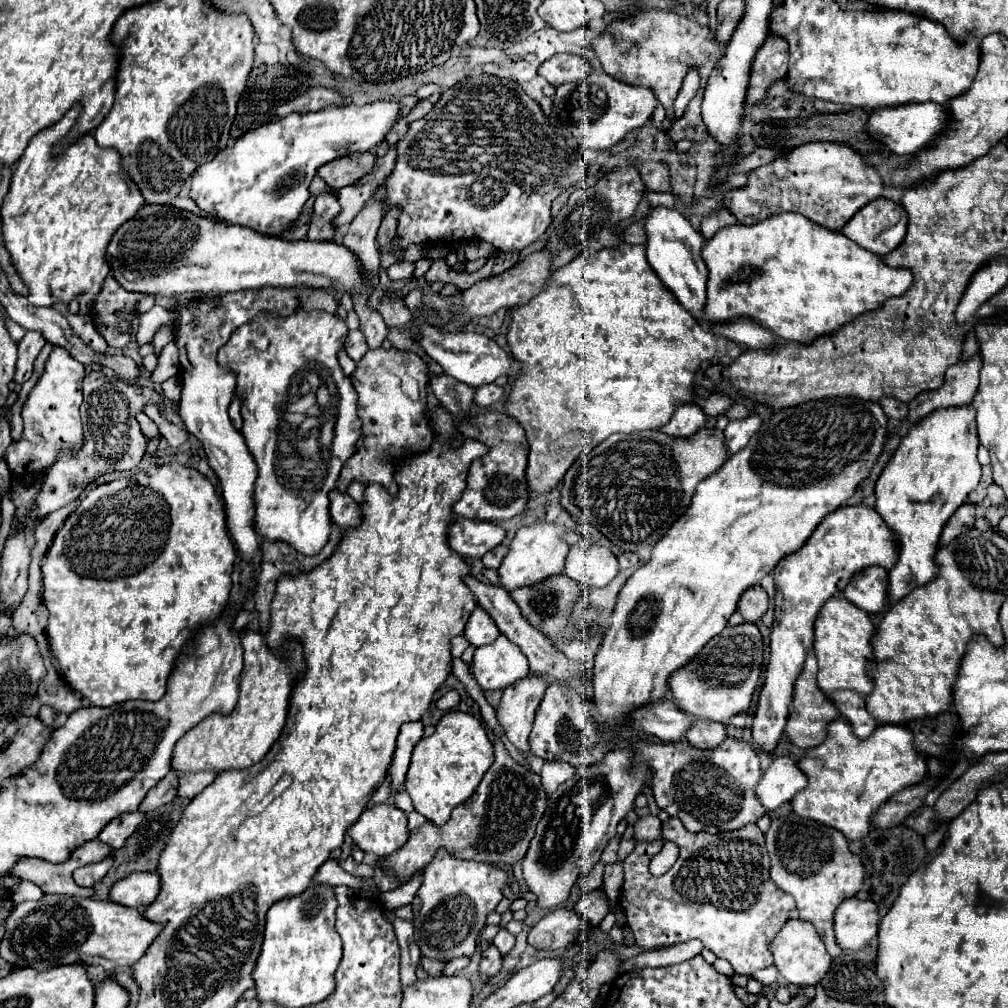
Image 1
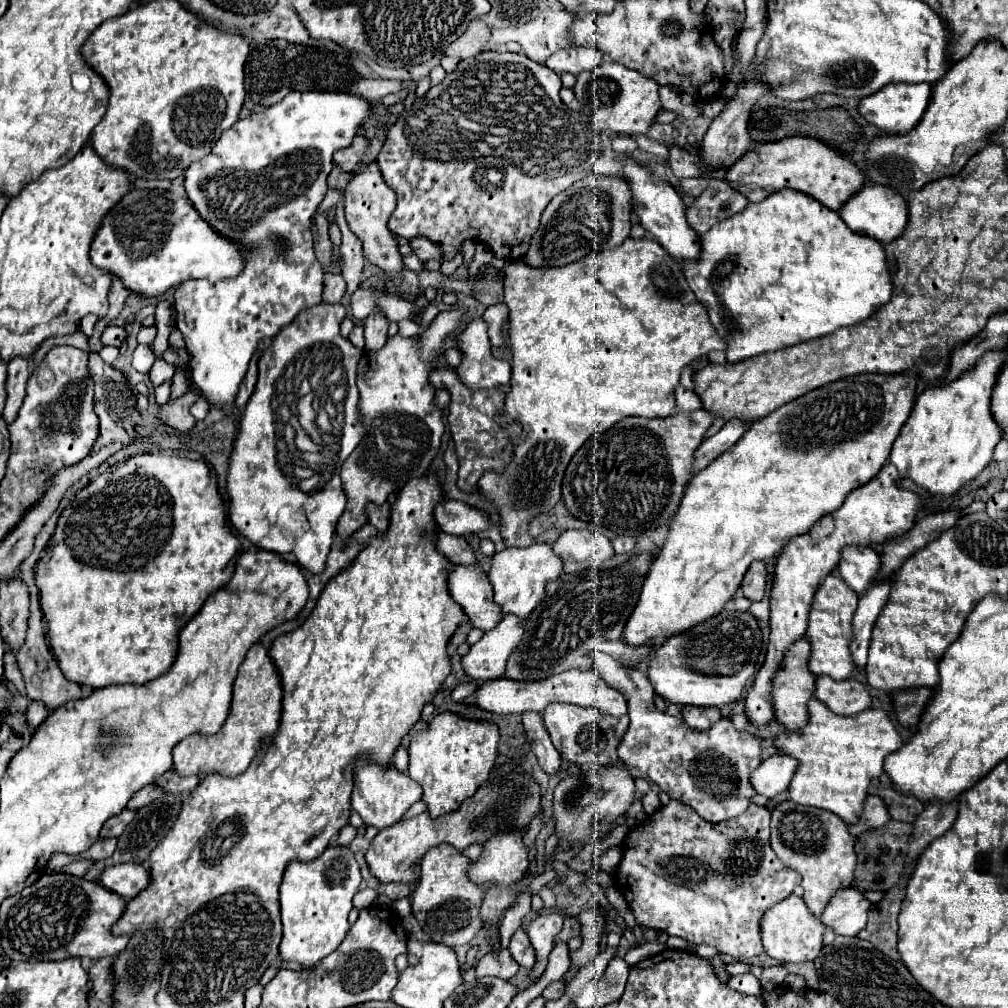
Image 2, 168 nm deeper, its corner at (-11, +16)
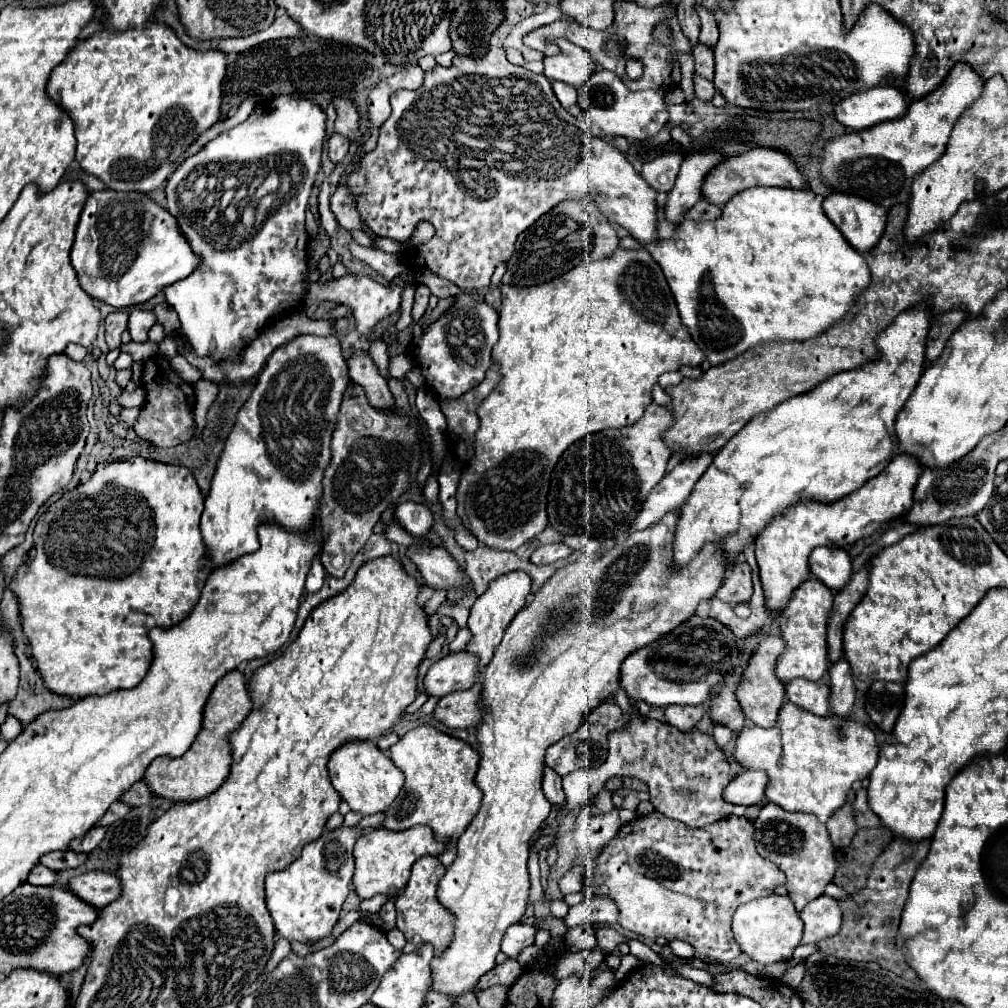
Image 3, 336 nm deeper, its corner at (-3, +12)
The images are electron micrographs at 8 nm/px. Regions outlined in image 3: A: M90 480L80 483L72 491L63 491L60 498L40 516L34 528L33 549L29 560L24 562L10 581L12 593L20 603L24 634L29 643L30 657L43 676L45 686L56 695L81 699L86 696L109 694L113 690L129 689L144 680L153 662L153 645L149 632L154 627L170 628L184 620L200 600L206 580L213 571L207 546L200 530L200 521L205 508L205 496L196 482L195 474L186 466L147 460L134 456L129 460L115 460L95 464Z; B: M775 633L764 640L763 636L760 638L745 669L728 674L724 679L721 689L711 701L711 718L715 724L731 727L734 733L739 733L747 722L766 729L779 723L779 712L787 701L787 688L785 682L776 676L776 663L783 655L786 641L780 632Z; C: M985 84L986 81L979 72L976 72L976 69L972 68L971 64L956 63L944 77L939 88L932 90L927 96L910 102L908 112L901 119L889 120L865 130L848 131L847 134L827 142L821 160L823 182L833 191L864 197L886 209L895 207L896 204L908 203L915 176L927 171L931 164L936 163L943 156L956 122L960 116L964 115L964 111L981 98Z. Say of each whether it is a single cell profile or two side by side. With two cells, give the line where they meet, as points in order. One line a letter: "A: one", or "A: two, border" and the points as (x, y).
A: one
B: two, border (741, 670), (742, 677), (736, 691), (736, 696), (748, 721)
C: one

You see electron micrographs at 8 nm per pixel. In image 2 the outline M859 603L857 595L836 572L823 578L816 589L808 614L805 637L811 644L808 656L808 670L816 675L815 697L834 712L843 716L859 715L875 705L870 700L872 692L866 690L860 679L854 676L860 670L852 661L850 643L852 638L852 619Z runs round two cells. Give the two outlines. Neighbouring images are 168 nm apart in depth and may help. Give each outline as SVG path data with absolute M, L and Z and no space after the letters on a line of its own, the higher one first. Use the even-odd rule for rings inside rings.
M836 572L823 578L816 589L808 614L805 637L811 644L808 656L808 670L818 676L830 676L834 680L847 680L860 670L852 661L850 643L852 638L852 619L859 603L857 595Z
M818 676L815 680L815 697L834 712L843 716L859 715L875 705L870 700L872 692L866 690L860 679L834 680Z

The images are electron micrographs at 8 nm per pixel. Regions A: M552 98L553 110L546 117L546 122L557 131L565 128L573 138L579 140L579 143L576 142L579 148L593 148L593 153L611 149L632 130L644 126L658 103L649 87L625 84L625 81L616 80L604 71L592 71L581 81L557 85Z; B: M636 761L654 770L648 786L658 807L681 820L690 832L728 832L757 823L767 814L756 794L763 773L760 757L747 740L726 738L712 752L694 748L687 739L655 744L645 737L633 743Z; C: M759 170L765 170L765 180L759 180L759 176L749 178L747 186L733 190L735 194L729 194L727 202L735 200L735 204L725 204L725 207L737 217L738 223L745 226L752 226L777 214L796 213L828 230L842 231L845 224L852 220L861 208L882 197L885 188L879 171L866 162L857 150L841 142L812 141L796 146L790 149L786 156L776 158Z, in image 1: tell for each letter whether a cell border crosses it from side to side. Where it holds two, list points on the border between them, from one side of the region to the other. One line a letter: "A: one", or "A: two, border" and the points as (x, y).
A: one
B: one
C: one

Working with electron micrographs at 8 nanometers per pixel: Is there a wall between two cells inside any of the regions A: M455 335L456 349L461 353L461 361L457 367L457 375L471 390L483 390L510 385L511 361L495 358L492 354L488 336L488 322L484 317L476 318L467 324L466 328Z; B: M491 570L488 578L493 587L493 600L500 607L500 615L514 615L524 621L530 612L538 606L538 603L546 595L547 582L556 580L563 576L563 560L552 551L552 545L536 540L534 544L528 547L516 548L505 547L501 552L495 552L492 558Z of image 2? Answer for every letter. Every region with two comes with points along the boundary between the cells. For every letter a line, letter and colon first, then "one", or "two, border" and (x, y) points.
A: one
B: one

